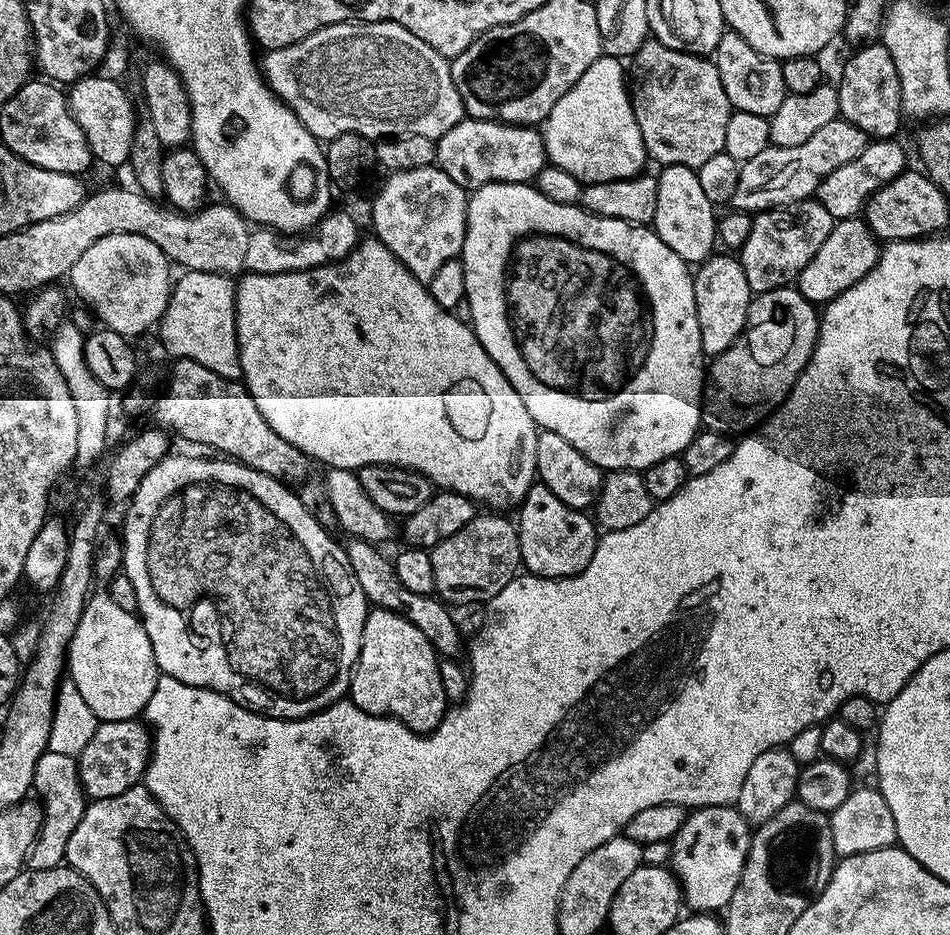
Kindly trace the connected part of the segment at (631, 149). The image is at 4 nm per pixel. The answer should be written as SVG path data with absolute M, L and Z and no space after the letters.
M603 54L599 56L590 70L586 70L586 74L582 74L582 78L578 78L578 82L574 82L574 86L570 86L570 90L566 90L566 94L562 94L558 102L554 102L554 110L550 110L542 125L548 163L562 166L562 170L574 174L585 184L614 182L641 175L645 171L644 163L649 163L650 160L642 142L642 130L638 130L638 122L634 118L626 68L620 64L623 63L617 57Z

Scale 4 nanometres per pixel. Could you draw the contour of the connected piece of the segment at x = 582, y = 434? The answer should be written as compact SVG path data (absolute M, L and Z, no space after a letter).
M531 183L487 184L475 189L468 197L468 221L462 253L466 270L466 308L472 311L470 327L478 342L494 358L502 374L514 386L518 398L526 402L530 418L545 432L562 434L574 450L578 450L590 462L602 470L630 468L643 470L662 462L662 458L680 456L690 446L696 433L702 428L702 393L706 387L706 357L700 350L698 314L694 302L693 273L651 227L622 222L618 218L602 218L588 212L579 204L562 206L546 198Z

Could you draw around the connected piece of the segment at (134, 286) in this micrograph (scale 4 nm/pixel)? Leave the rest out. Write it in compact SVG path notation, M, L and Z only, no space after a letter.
M110 234L98 238L70 273L72 288L81 296L93 317L103 327L129 338L137 338L147 328L155 329L164 316L174 285L170 261L150 238L138 234Z

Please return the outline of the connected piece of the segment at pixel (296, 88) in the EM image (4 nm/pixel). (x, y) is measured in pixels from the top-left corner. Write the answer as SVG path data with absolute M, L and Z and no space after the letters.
M389 20L326 26L310 38L302 38L302 42L263 55L262 71L268 87L321 142L344 134L362 135L373 142L385 136L422 134L437 141L466 116L458 86L454 86L449 57L438 54L434 46L426 46L422 38L414 38L410 30Z

